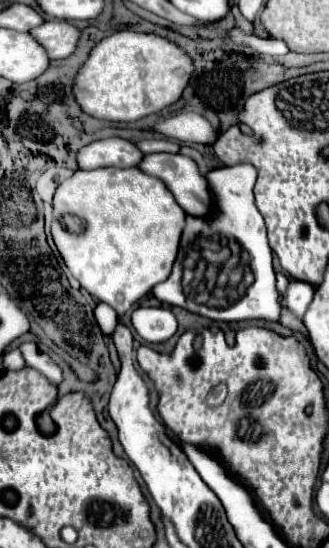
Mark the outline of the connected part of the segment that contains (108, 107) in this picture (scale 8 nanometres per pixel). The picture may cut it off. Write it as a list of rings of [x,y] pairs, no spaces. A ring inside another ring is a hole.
[[[118,31],[92,47],[74,77],[72,93],[80,109],[90,117],[132,123],[178,101],[192,69],[192,59],[168,39],[152,33]]]

